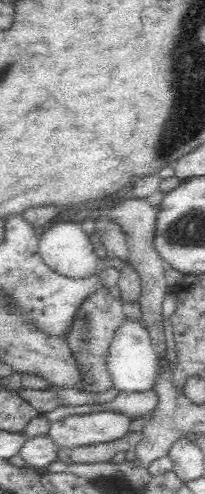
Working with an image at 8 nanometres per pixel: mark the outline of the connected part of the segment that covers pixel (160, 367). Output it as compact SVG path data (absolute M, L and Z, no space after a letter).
M130 197L116 205L113 209L100 209L100 214L105 214L113 218L120 224L127 240L129 248L129 262L137 269L141 278L141 294L139 304L141 305L141 321L149 332L150 340L156 353L156 372L154 372L154 382L152 388L157 385L157 378L168 366L166 360L166 338L164 337L164 314L162 313L162 301L166 294L166 281L164 281L164 260L155 247L157 209L152 207L146 199L136 199Z

